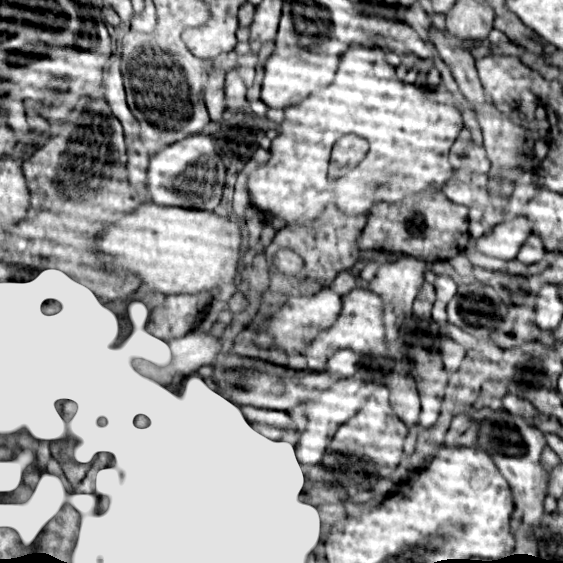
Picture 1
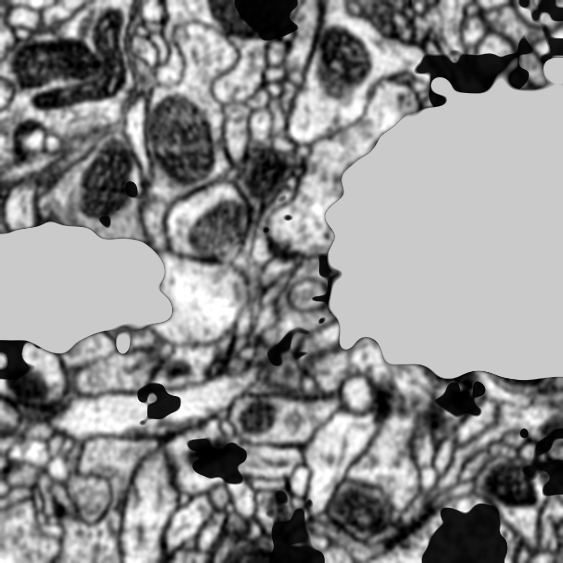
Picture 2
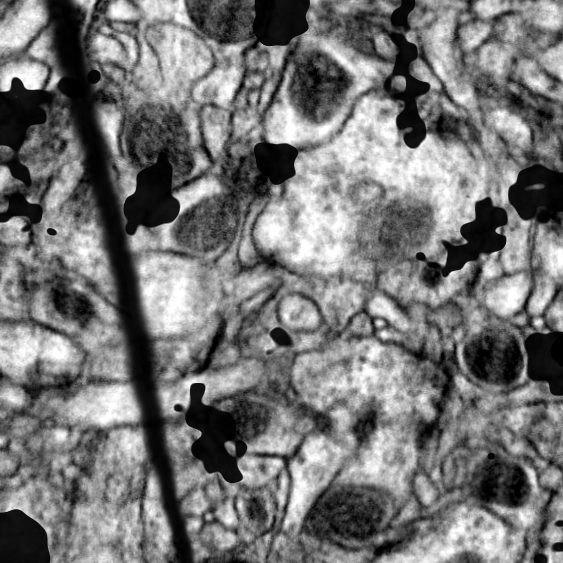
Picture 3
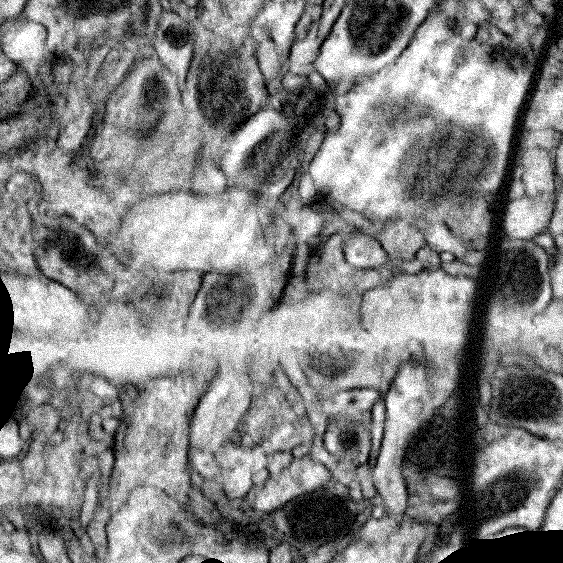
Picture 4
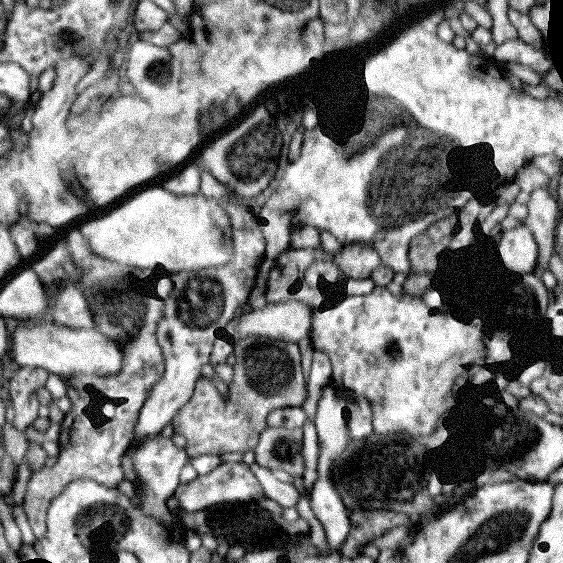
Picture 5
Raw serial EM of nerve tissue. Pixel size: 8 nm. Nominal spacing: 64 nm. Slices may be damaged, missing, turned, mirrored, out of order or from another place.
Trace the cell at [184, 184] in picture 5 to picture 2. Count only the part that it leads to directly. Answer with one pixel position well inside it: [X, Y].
[154, 212]

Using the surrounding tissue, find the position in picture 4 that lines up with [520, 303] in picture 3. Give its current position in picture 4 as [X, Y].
[543, 223]

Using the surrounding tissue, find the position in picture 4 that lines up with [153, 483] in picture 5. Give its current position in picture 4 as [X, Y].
[223, 486]

